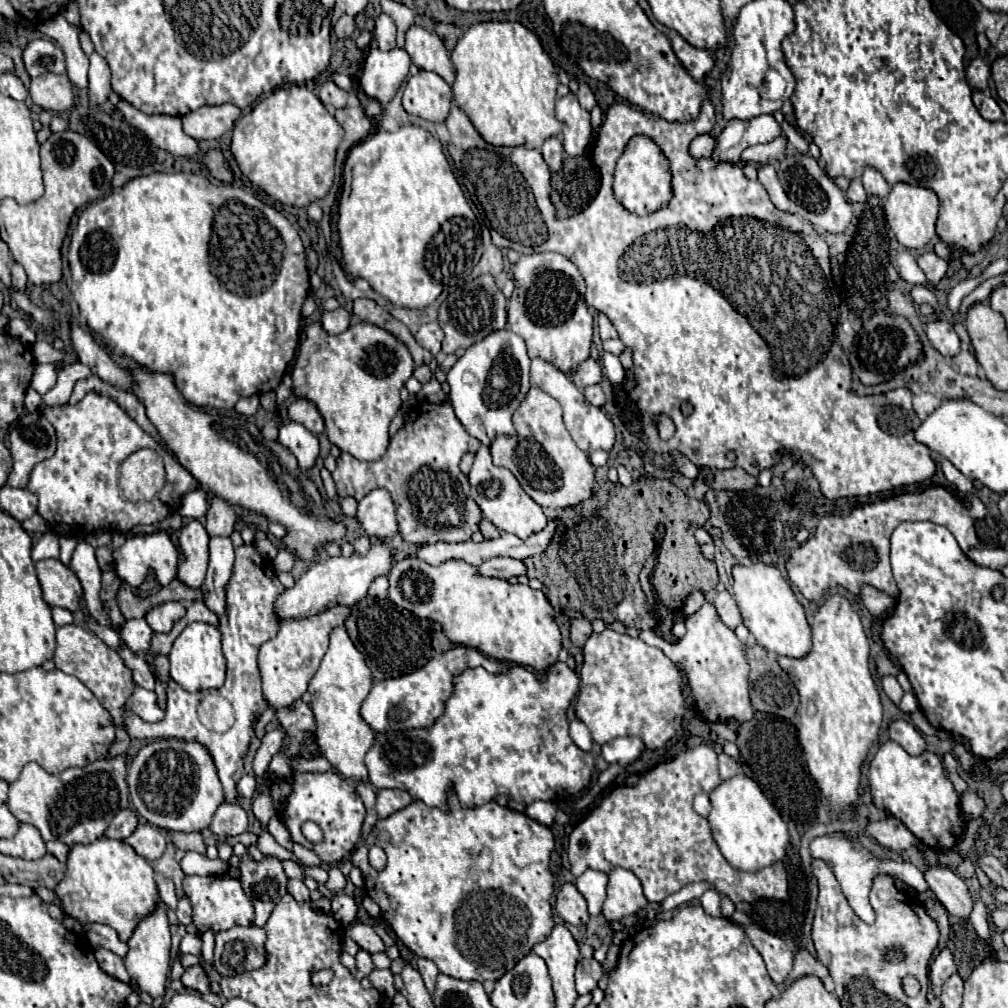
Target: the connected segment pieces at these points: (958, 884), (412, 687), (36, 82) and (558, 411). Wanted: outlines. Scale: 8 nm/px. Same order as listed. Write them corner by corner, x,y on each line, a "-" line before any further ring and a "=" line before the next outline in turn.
930,866
926,870
926,882
950,914
964,920
970,918
970,912
974,908
974,896
960,876
956,876
950,868
=
456,646
448,650
442,658
430,660
424,668
390,680
380,680
372,686
368,698
362,704
362,718
370,724
374,732
388,732
388,730
408,730
408,728
428,728
434,720
444,712
444,702
452,694
452,678
460,674
468,666
486,666
488,672
502,672
506,664
494,662
482,656
474,648
=
48,72
32,80
30,96
44,110
64,112
74,104
74,86
66,74
=
530,386
528,396
512,414
512,422
516,434
496,436
490,444
492,460
496,466
508,468
534,502
542,508
568,508
592,496
594,466
564,428
562,408
552,396

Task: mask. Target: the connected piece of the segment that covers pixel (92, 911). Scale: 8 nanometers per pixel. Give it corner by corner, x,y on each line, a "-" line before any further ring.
98,838
92,844
74,844
66,860
66,878
54,888
62,900
62,910
82,924
102,922
112,926
126,942
138,922
160,904
152,866
122,840

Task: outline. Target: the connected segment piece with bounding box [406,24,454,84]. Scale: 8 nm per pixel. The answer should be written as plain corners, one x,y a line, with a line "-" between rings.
418,24
410,26
406,30
406,52
418,68
440,74
448,84
454,82
454,66
438,34
432,34

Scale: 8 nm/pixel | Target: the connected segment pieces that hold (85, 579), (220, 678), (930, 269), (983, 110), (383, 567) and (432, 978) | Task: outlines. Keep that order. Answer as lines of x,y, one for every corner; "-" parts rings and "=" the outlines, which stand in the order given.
80,538
76,548
74,548
74,556
72,556
72,564
70,568
76,572
76,576
82,582
84,588
84,598
88,604
88,612
100,622
100,624
110,624
110,616
106,614
102,600
100,600
100,580
102,580
102,572
98,568
96,556
94,556
94,548
=
206,622
188,624
182,630
182,634
174,640
168,658
170,658
170,678
188,692
216,690
224,684
226,658
220,646
220,630
212,624
206,624
=
934,252
922,254
922,256
918,258
918,264
920,264
920,268
924,270
930,286
938,286
938,282
942,280
942,276
946,274
946,268
948,268
948,264
946,264
942,258
938,258
=
976,90
972,98
974,98
974,106
978,108
978,112
980,112
986,120
1004,120
1004,114
1002,114
998,102
996,102
990,94
=
376,540
372,542
370,550
362,556
358,552
354,552
352,556
338,556
338,558
322,558
320,562
316,562
300,580
296,580
296,584
292,588
286,588
274,604
274,612
278,616
280,622
284,620
298,620
298,618
308,618
308,616
316,616
320,612
326,612
328,608
334,608
338,604
344,606
352,606
356,602
360,602
362,598
366,598
368,586
374,578
378,576
386,576
394,564
394,548
384,542
384,540
=
418,958
418,966
416,968
422,974
422,980
424,980
428,992
434,992
434,984
436,984
436,976
438,976
436,964
432,960
428,960
428,958

